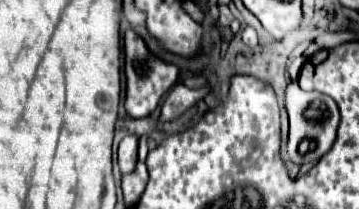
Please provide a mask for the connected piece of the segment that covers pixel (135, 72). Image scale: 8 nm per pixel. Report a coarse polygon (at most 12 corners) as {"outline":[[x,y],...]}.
{"outline":[[125,33],[125,109],[141,119],[179,77],[145,49],[143,39]]}

